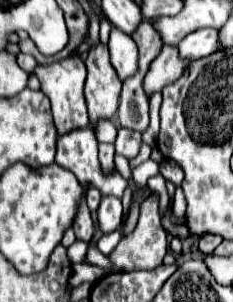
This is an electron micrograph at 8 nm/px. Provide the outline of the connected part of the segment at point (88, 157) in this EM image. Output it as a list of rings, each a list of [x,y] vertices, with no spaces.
[[[86,127],[58,137],[54,161],[64,169],[72,171],[82,185],[90,183],[98,187],[102,195],[112,193],[116,197],[122,197],[124,189],[128,187],[128,181],[118,171],[112,173],[112,177],[104,177],[104,173],[100,173],[96,153],[98,153],[98,141],[94,133]]]

